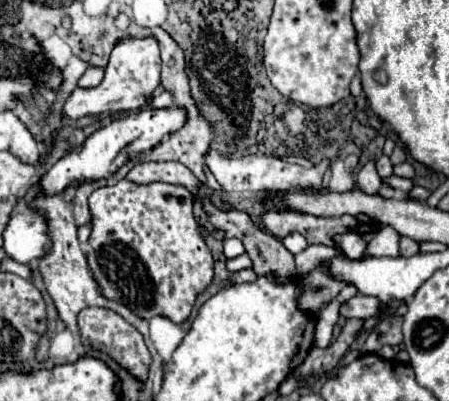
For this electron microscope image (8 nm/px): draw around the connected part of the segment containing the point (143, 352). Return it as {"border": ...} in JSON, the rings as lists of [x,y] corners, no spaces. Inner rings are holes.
{"border":[[[87,307],[79,313],[77,317],[79,321],[79,329],[81,329],[81,339],[83,343],[91,343],[95,349],[97,347],[105,347],[107,353],[125,369],[129,369],[135,377],[145,379],[147,377],[147,369],[151,363],[151,355],[145,347],[145,341],[141,337],[141,333],[129,325],[119,313],[105,309],[105,307]]]}

